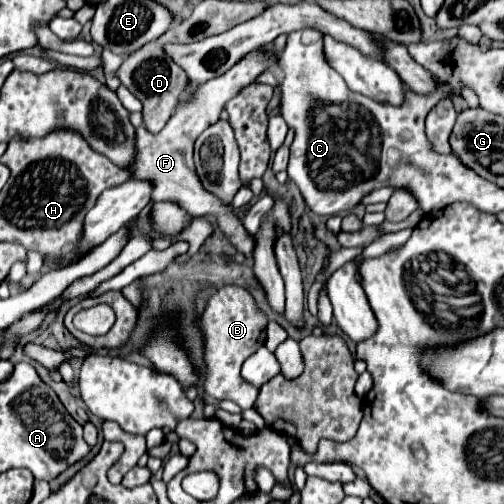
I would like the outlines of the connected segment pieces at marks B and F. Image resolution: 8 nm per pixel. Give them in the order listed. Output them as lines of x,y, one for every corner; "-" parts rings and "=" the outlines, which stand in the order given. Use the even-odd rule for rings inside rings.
224,286
216,290
202,314
202,330
206,334
206,368
208,378
204,390
214,400
232,400
240,408
252,408
256,392
240,376
240,368
248,356
252,356
266,340
267,318
254,304
254,298
240,286
=
278,36
274,40
274,46
270,46
268,52
264,52
264,54
250,52
238,64
234,64
226,74
218,76
216,80
208,80
208,82
196,86
192,90
192,94
188,96
188,100
181,101
177,105
174,115
168,120
166,126
156,134
146,132
140,112
130,114
130,122
136,128
136,144
134,144
136,154
134,154
134,162
130,164
130,168
126,168
130,172
130,176
134,180
148,180
152,184
152,200
178,200
178,204
182,204
182,208
188,208
188,212
192,216
216,214
218,228
230,238
232,246
238,252
244,252
244,256
248,260
250,260
250,248
254,248
254,238
248,236
248,232
244,230
242,222
234,216
230,206
218,206
218,200
214,200
214,196
208,196
208,192
202,188
202,184
198,184
198,176
194,172
194,162
192,162
192,150
194,150
194,140
208,126
212,126
214,122
220,120
220,112
222,112
226,100
236,96
246,84
252,84
268,66
272,66
278,60
278,54
282,52
284,44
286,44
286,36

